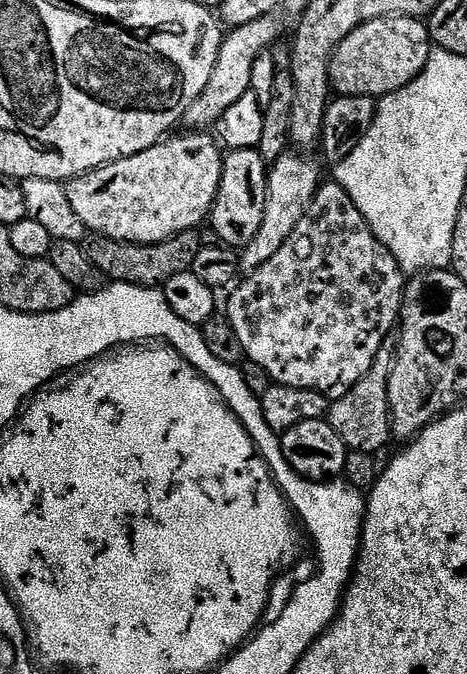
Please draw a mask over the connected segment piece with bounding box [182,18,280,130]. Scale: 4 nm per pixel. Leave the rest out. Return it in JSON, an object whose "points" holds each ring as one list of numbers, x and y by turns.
{"points":[[265,18,246,22,246,26,238,26,231,29,221,39,220,49,218,50,218,62,214,62,214,74,210,74,210,82,206,82,206,90,198,94,198,98,184,115,183,127,188,130,208,130,208,127,215,125,242,98,247,92,251,91,251,74,255,59,260,51,266,51,273,47,275,40,280,36,280,24,276,18]]}

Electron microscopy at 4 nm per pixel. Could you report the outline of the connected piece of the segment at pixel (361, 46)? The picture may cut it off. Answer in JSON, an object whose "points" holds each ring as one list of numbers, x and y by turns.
{"points":[[380,16,377,20,365,19,349,31,346,39,336,47,328,61,328,78,333,93,341,96,388,96,406,86,420,73,428,61,430,37,427,23,415,16]]}

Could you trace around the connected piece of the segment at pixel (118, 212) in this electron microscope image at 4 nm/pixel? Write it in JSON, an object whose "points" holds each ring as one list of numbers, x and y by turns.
{"points":[[186,134,188,136,183,139,165,138,159,144,150,146,144,152,139,152,133,156,128,156,124,160,119,160,113,164,107,164,101,168,95,168,92,172,85,172,83,176,76,176,73,180,67,181,66,189,68,191,68,198,70,206,74,208,74,214,78,214,78,218,82,218,85,229,89,233,105,236,111,240,125,240,128,244,157,244,163,240,169,240,171,236,176,236,180,232,191,232,199,229,200,223,209,219,212,211,212,204,216,201,216,194,220,189,220,174,224,169,224,156,222,155,222,148,215,139,212,140,208,134]]}

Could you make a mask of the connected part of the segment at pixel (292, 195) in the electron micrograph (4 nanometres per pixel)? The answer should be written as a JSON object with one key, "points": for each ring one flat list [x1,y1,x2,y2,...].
{"points":[[284,156,276,165,271,165,268,172,268,197,264,203,264,217,262,224,258,226,258,232,254,238,239,253,239,271,247,274,253,272,258,266,270,262,278,250,290,238,294,226,304,216,304,210,316,194,316,189,321,183,321,165,312,160,306,160,298,156]]}

